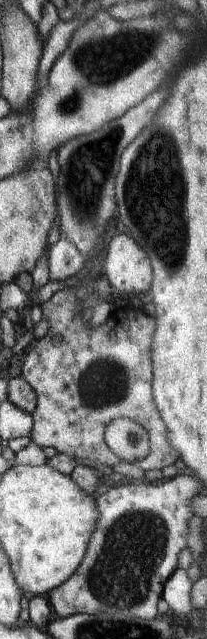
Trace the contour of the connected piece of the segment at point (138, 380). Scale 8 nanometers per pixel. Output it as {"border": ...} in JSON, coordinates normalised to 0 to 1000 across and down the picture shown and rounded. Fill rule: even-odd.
{"border":[[[319,449],[266,457],[251,466],[188,476],[208,499],[242,507],[222,524],[164,537],[101,573],[101,588],[164,609],[179,634],[150,648],[159,671],[145,678],[155,692],[193,701],[251,698],[280,709],[367,720],[444,720],[473,726],[556,731],[575,718],[507,695],[507,670],[560,654],[604,654],[662,660],[720,679],[725,707],[700,718],[652,723],[686,736],[773,736],[850,726],[860,706],[812,692],[797,660],[773,654],[744,626],[734,626],[734,526],[754,504],[696,485],[589,485],[565,479],[512,504],[444,510],[386,496],[396,471],[357,462],[348,451]]]}

